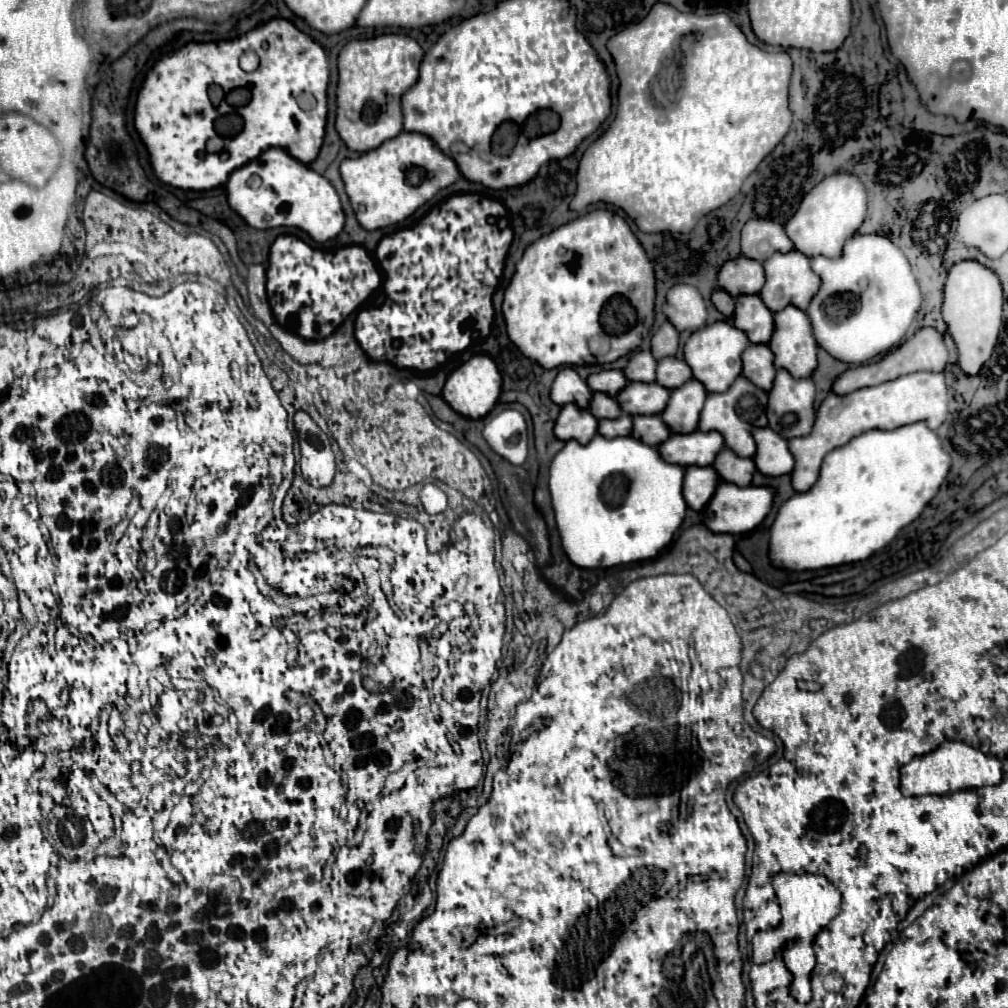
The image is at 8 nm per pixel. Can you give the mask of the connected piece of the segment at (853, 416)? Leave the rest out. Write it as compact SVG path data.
M911 373L907 377L899 377L895 381L887 381L883 385L875 385L875 387L865 387L865 389L859 389L859 391L843 395L843 397L829 393L825 397L825 401L819 405L813 431L807 437L795 437L795 439L789 441L789 451L795 457L795 469L791 473L793 489L795 491L811 489L813 483L817 481L817 477L819 477L819 467L821 467L823 457L829 451L833 451L835 447L849 443L853 437L863 435L865 431L871 431L871 429L891 431L891 429L897 429L897 427L903 427L903 425L919 423L919 421L925 421L927 427L935 431L935 429L941 427L941 423L945 423L945 417L947 417L947 385L945 385L945 379L943 379L943 373Z

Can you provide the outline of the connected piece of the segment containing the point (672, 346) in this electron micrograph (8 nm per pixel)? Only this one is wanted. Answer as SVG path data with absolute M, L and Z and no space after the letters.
M665 321L651 339L651 353L659 361L667 355L675 355L677 347L679 347L679 333L669 321Z

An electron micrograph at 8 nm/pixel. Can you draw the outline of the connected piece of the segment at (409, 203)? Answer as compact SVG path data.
M401 131L395 139L379 145L379 149L371 149L357 159L345 159L341 163L345 193L351 201L359 225L367 231L405 221L433 195L453 185L459 177L461 173L455 161L441 153L429 137L405 131Z

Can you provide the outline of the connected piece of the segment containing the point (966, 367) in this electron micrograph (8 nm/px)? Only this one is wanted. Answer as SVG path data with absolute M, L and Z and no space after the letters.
M961 261L953 265L945 283L945 299L943 299L943 321L947 323L947 331L951 333L959 357L957 365L969 377L975 377L983 363L991 357L993 347L997 343L999 331L1003 327L1003 291L997 275L977 261Z

